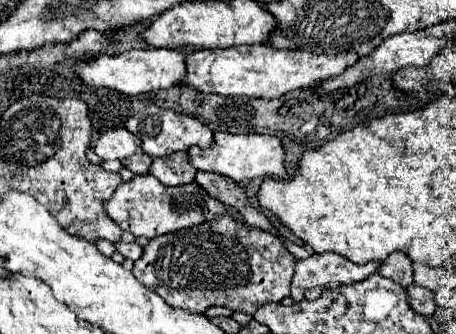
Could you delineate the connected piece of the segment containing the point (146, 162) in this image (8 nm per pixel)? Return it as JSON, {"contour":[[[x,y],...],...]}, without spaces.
{"contour":[[[134,153],[126,159],[122,159],[120,163],[122,163],[122,167],[130,169],[134,175],[144,175],[144,173],[148,173],[148,169],[152,165],[152,157],[148,157],[146,153]]]}

